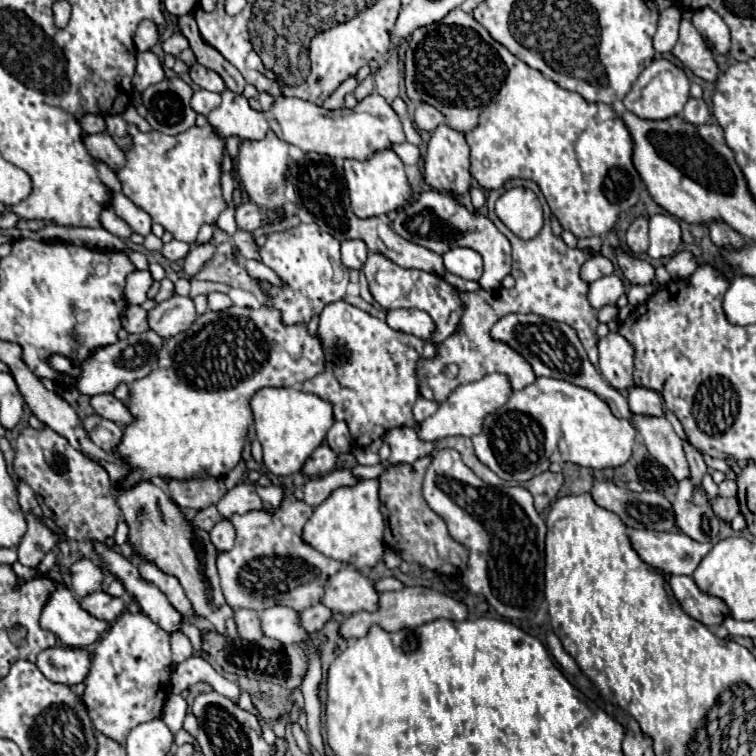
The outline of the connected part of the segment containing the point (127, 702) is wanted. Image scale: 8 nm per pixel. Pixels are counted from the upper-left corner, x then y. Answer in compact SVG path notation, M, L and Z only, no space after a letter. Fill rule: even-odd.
M124 611L114 621L114 625L108 629L108 633L98 641L98 647L94 651L94 661L90 665L90 675L84 681L86 691L84 691L82 699L88 707L94 727L100 733L104 733L110 739L116 739L120 745L124 745L124 739L132 727L152 721L162 715L162 705L168 697L166 685L170 681L170 671L172 671L172 653L170 653L168 633L160 625L152 623L144 613L132 615L130 611Z

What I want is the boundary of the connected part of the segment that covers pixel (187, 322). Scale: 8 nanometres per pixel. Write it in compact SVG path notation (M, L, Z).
M174 295L148 311L148 325L160 337L168 339L186 331L196 317L198 315L196 315L192 299Z

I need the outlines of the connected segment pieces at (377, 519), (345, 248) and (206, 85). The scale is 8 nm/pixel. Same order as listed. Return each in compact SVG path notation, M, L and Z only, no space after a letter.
M372 479L360 481L356 487L336 489L314 509L314 515L304 525L302 541L326 557L356 567L360 573L374 569L384 555L384 519L380 513L378 488L378 479Z
M344 241L342 243L342 263L348 269L360 271L366 263L366 257L368 257L368 249L364 241Z
M196 63L196 65L190 67L190 77L192 77L192 81L194 81L198 87L202 87L202 89L206 89L206 91L222 93L222 91L226 89L222 77L216 75L214 71L206 69L206 67L200 67L200 63Z

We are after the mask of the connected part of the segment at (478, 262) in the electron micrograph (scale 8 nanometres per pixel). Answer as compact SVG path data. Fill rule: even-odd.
M456 247L442 255L444 265L450 273L460 275L464 279L476 281L482 275L482 257L474 249L468 247Z

